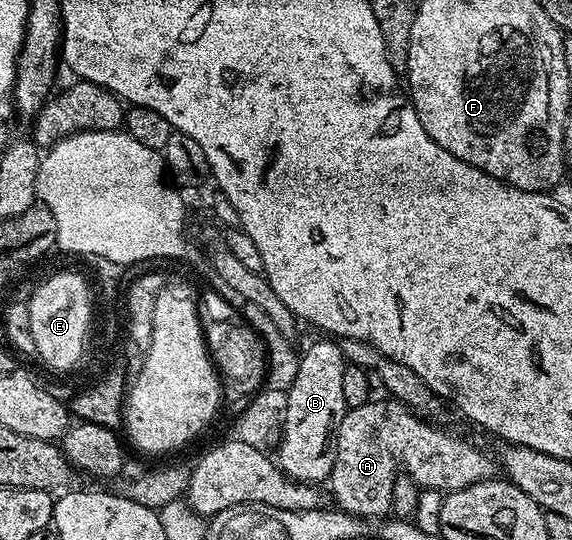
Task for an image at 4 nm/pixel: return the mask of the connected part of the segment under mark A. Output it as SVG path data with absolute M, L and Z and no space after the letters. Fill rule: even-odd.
M379 397L365 405L350 408L341 421L341 429L337 429L335 464L329 480L339 502L336 503L338 510L367 521L390 516L399 462L403 462L402 470L420 488L444 493L465 489L465 485L473 485L496 474L495 459L491 460L469 440L433 424L396 398Z

